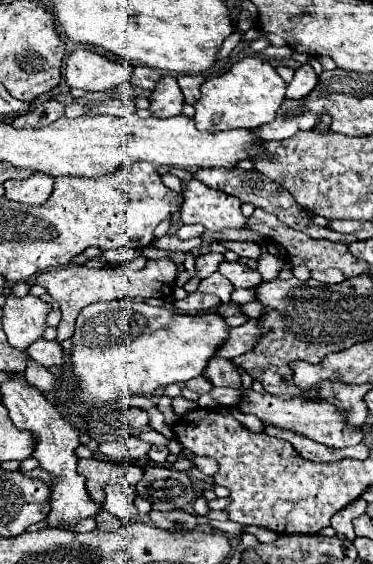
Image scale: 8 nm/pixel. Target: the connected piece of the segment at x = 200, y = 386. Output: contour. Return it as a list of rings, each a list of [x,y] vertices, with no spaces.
[[[199,376],[199,378],[191,378],[191,382],[185,382],[185,386],[197,394],[207,394],[213,386],[211,382],[205,378],[205,376]]]

